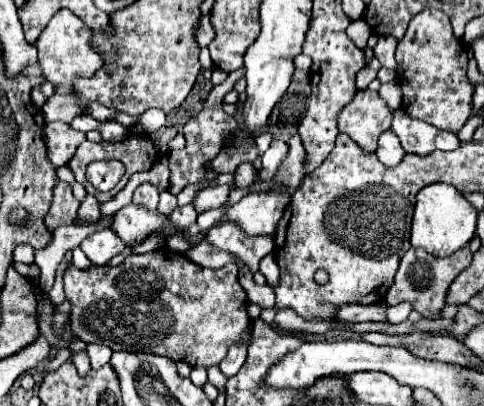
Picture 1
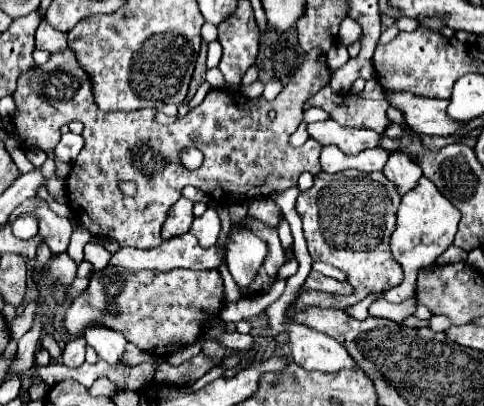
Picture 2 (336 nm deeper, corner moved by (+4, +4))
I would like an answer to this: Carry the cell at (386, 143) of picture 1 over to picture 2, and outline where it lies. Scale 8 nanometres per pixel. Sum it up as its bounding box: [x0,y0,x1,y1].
[382,153,422,195]

